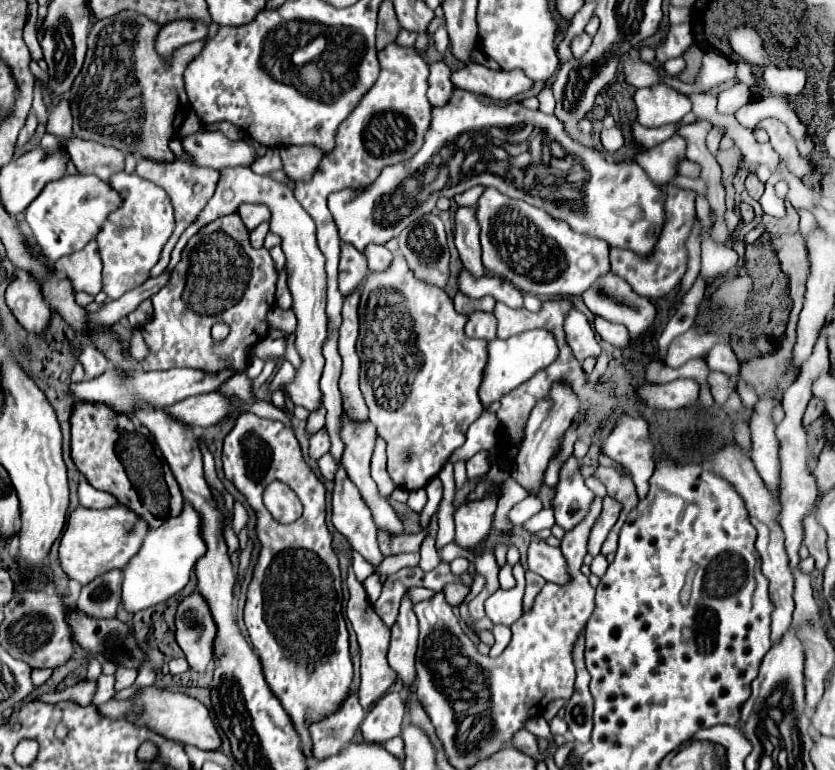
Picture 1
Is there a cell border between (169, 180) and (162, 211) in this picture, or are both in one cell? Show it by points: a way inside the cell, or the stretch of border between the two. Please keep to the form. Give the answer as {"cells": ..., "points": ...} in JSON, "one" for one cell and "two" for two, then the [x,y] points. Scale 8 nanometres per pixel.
{"cells":"two","points":[[136,173],[139,177],[146,178],[151,183],[161,186],[167,192],[174,209],[175,230],[167,243],[165,243],[159,261],[155,265]]}

